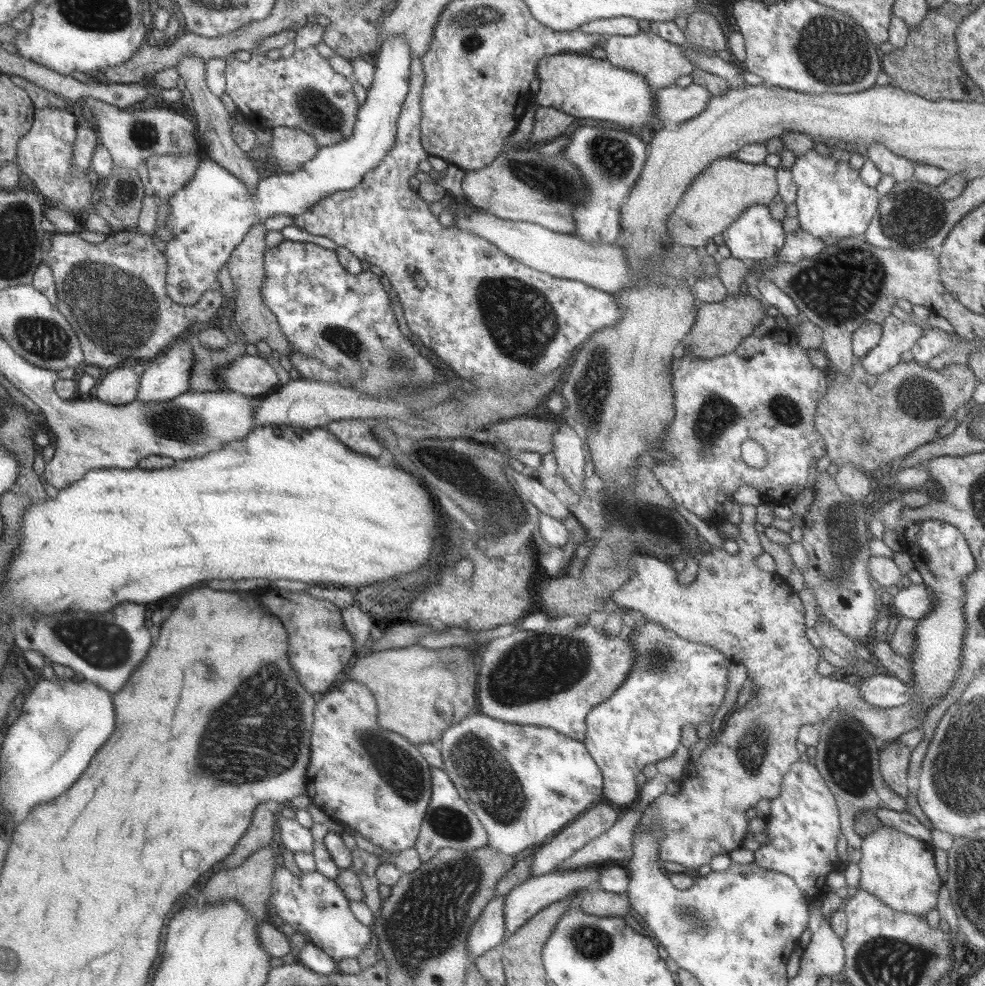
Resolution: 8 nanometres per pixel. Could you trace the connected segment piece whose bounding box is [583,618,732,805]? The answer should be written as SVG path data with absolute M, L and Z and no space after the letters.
M644 619L635 629L627 630L631 646L635 647L635 662L628 678L607 701L591 710L587 717L586 738L583 740L591 757L606 776L604 799L610 805L630 804L638 798L636 774L646 764L660 762L676 752L680 746L683 726L700 726L712 722L726 696L728 667L732 662L723 651L704 643L693 643L668 630L659 622Z

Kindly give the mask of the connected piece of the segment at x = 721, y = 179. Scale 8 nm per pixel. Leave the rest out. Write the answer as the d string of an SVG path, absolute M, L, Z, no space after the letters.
M731 157L719 158L695 178L686 196L675 212L668 217L667 225L672 246L686 248L706 247L713 237L738 220L750 206L766 205L779 194L778 170L766 163L747 163Z

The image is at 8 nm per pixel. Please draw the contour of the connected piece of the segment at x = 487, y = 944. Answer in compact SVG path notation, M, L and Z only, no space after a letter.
M495 896L472 926L467 938L467 949L472 958L494 949L507 937L506 911L504 910L506 900L505 896Z

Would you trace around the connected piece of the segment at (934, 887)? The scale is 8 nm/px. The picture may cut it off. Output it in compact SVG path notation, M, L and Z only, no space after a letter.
M880 824L863 838L859 850L862 851L862 859L858 862L861 877L857 888L874 894L894 911L926 917L930 910L936 908L942 882L934 866L934 856L922 840Z

